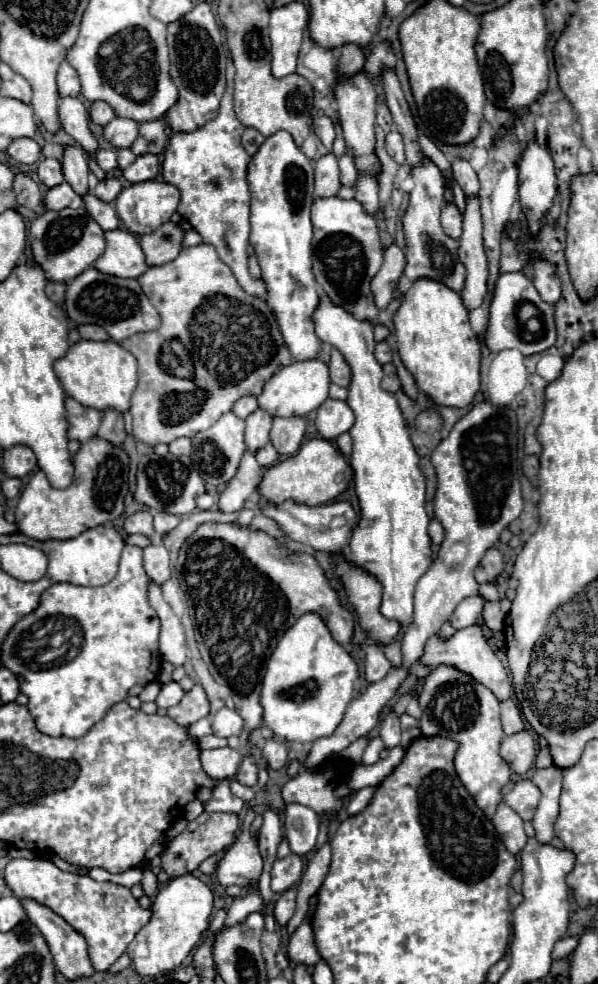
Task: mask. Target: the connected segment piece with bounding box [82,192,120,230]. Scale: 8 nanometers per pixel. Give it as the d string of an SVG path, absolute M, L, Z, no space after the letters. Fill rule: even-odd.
M86 192L86 194L82 196L82 200L84 200L84 206L86 206L86 210L90 212L90 216L94 216L94 220L96 220L104 230L114 230L114 228L120 226L118 216L116 216L116 210L114 210L112 204L100 200L100 198L94 196L92 192Z

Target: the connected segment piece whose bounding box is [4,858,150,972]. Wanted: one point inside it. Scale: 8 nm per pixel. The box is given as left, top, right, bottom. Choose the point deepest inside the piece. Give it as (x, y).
(108, 916)

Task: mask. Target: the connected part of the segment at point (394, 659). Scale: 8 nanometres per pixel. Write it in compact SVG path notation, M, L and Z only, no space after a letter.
M394 642L390 646L384 646L384 652L388 656L388 660L398 668L402 664L402 654L400 654L400 642Z

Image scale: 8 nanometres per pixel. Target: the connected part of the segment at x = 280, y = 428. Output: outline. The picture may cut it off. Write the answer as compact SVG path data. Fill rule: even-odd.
M274 416L274 424L270 430L270 440L280 454L294 454L304 438L306 432L306 418L304 416L290 416L280 418Z

